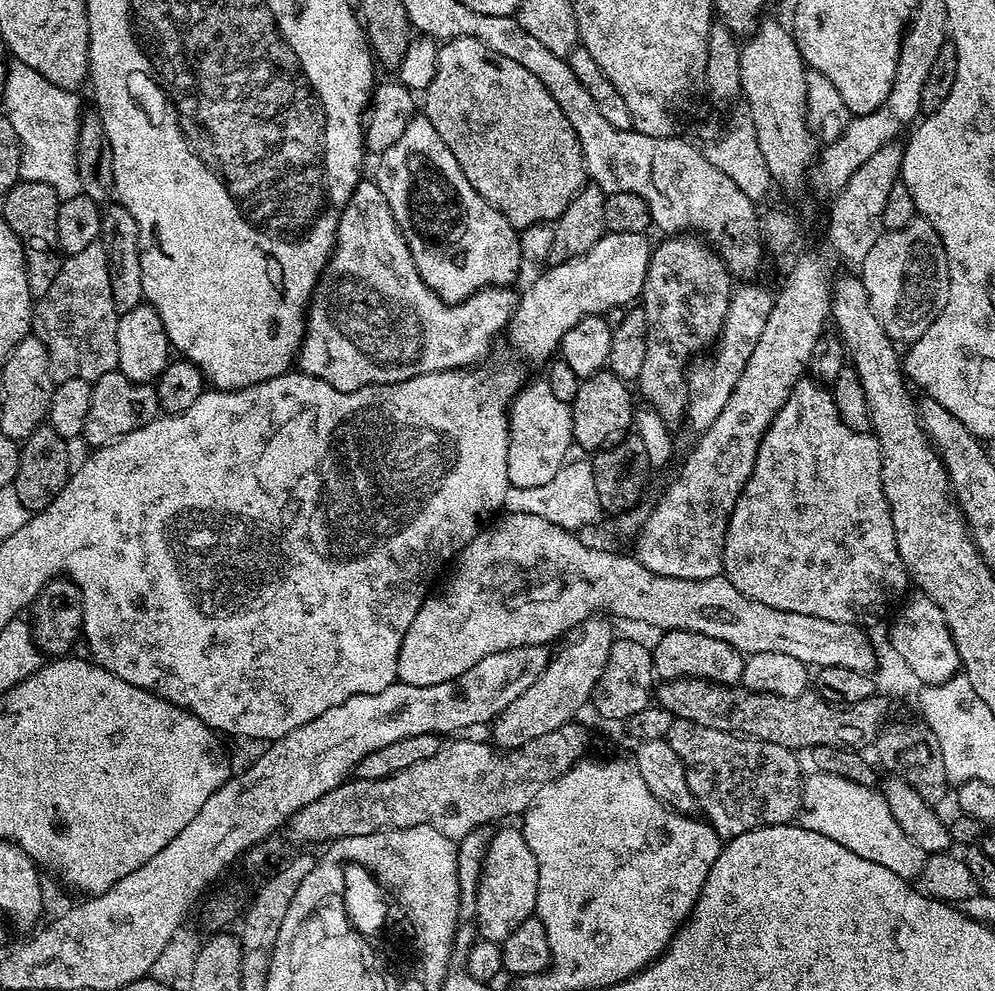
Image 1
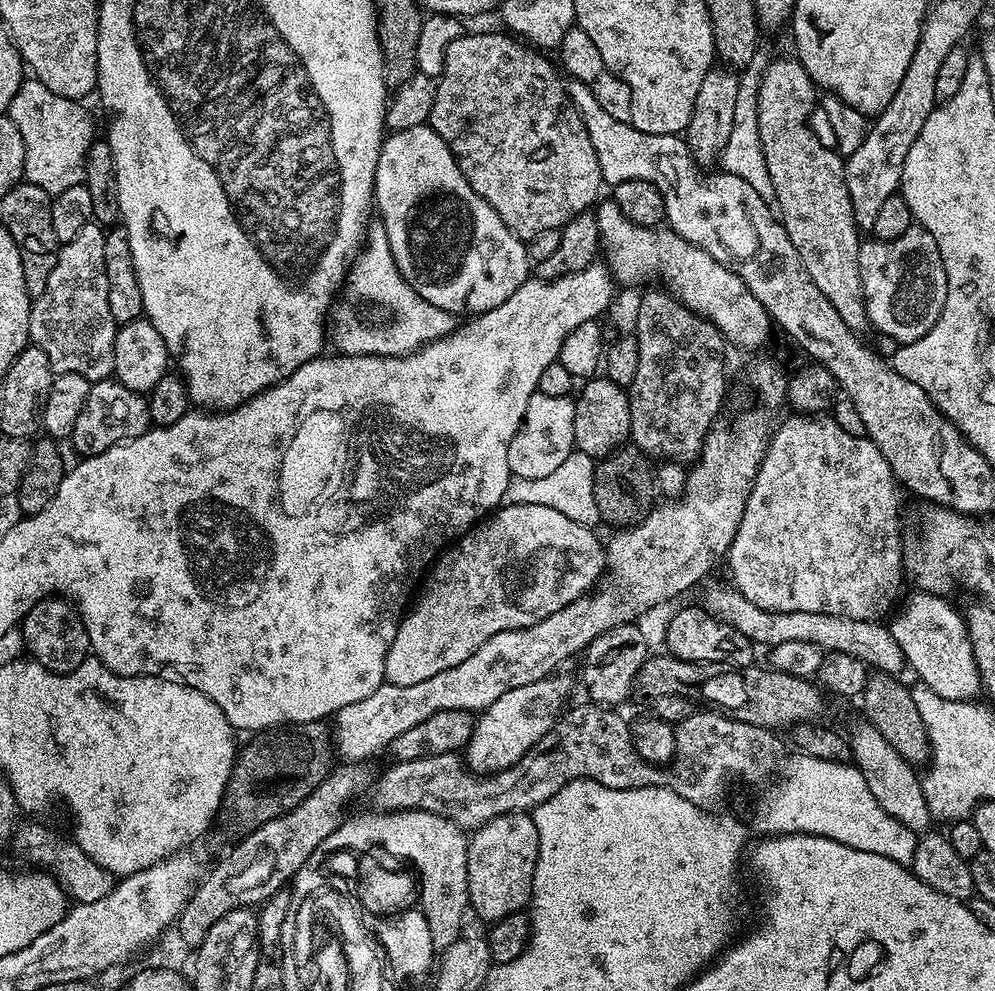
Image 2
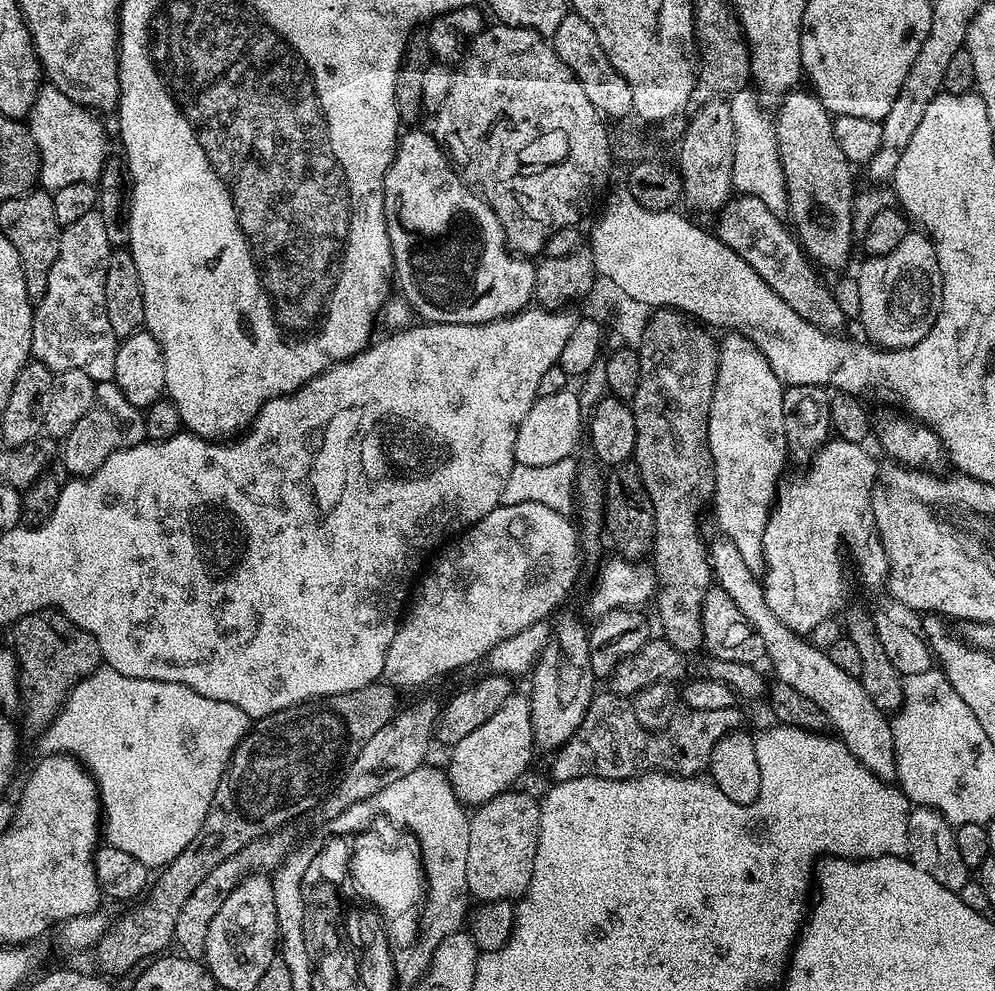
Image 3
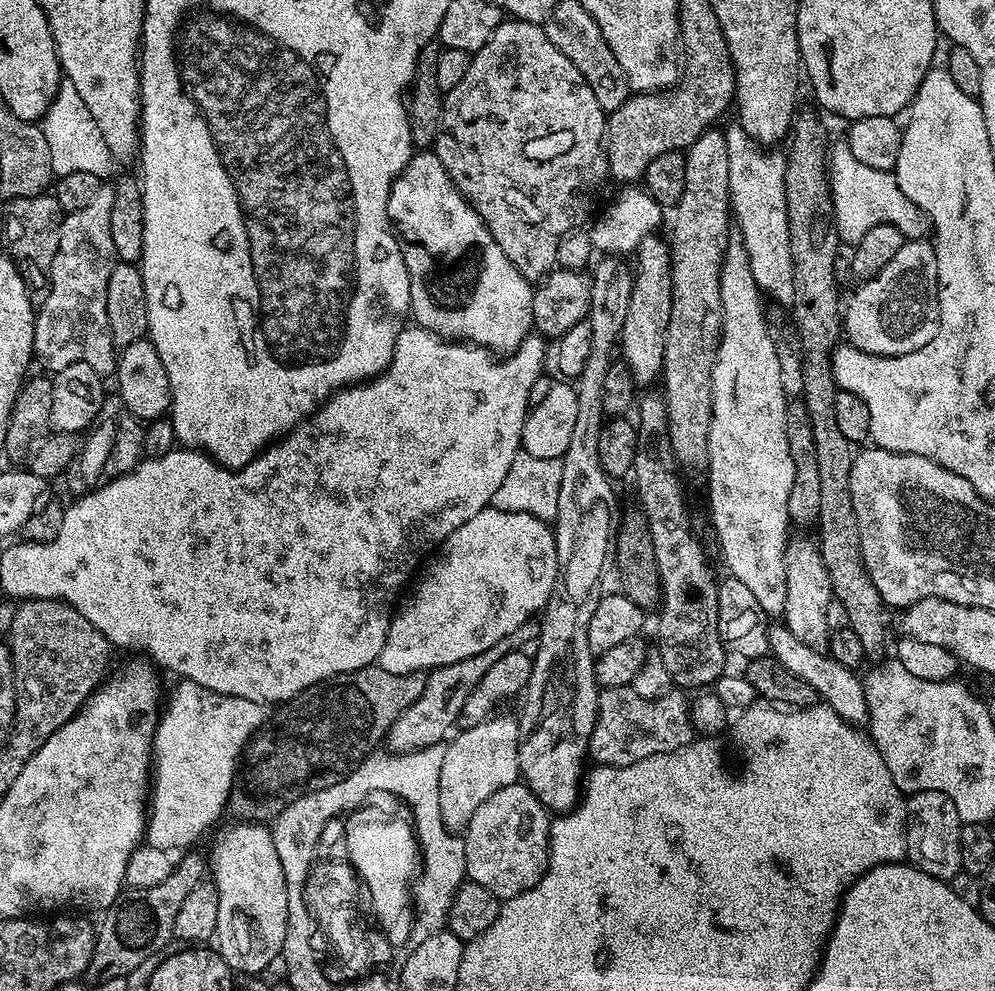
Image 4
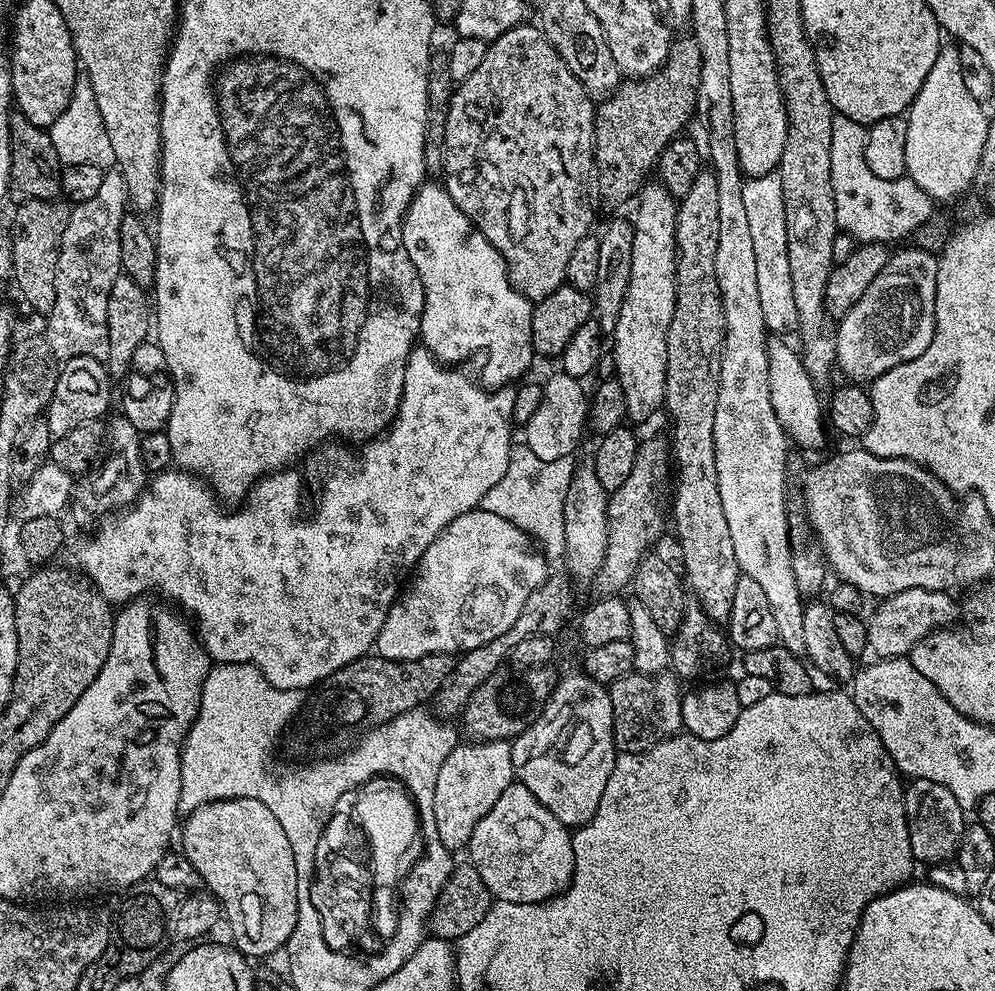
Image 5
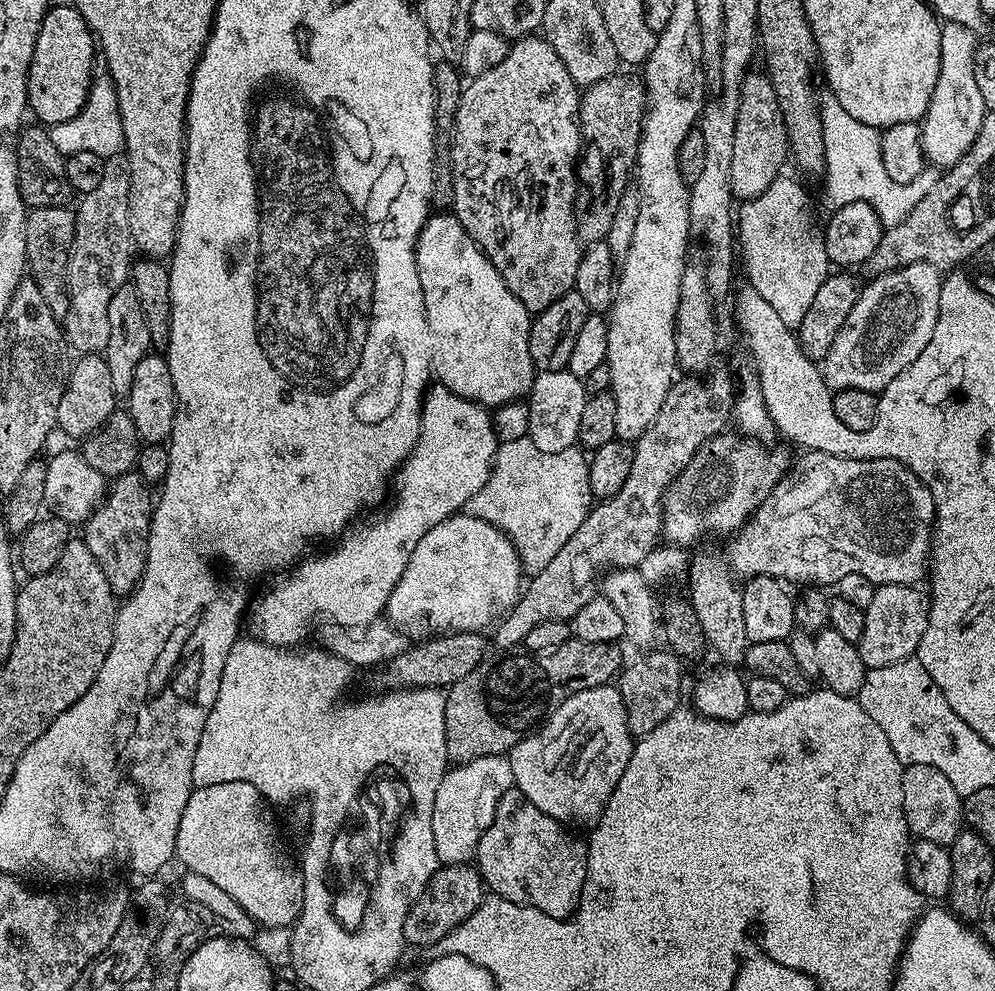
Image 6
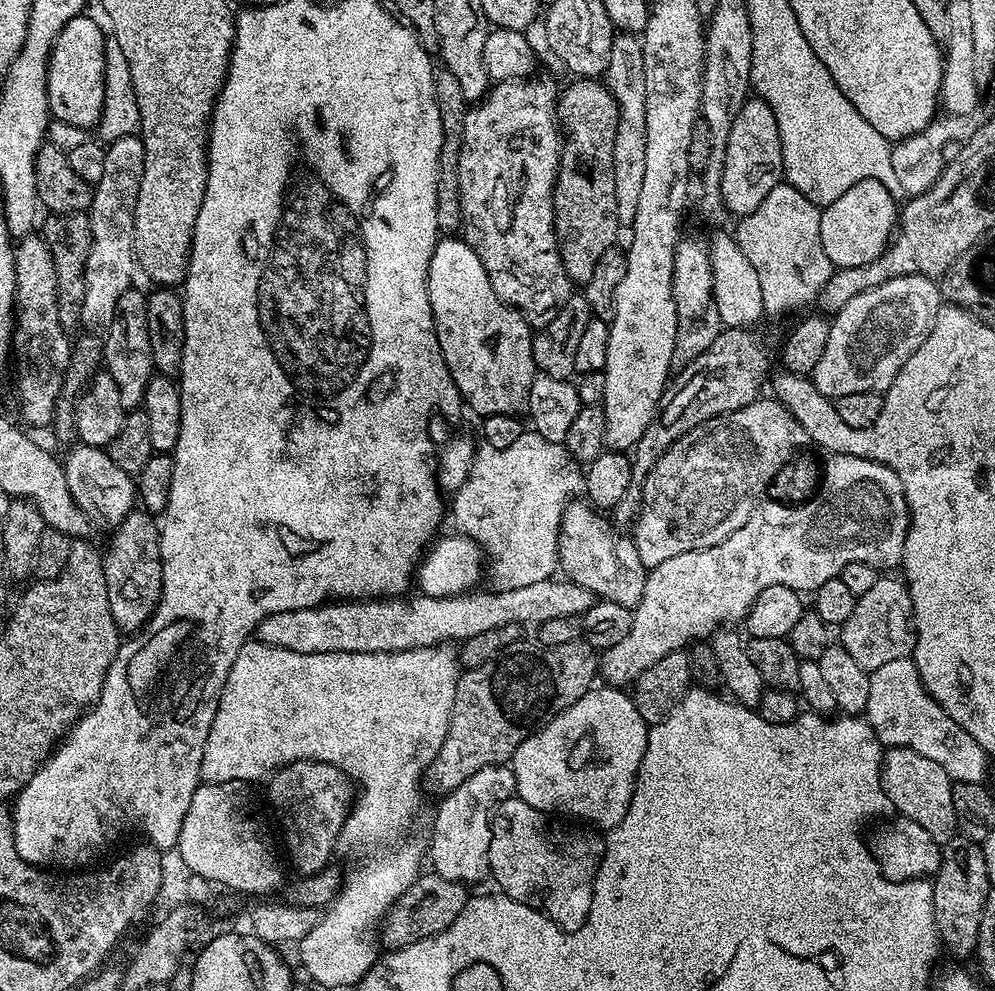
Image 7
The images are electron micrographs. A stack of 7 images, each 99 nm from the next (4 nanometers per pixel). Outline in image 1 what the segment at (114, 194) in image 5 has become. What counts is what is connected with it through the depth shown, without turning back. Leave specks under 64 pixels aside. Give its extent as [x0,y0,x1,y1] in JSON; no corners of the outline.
[31,242,120,382]

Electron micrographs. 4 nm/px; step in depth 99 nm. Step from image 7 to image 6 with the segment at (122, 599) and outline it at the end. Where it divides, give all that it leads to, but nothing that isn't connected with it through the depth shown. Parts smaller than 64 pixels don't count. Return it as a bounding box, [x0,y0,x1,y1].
[82,470,153,598]

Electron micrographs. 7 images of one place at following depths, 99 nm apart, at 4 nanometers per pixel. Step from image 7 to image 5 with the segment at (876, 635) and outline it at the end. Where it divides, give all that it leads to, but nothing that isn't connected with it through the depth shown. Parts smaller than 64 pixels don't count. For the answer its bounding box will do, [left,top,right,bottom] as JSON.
[867,590,958,658]

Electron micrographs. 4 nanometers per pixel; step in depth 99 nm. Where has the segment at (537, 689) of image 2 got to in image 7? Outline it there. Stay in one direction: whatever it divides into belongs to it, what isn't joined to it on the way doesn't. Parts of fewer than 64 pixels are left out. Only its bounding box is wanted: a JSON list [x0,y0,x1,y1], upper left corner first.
[426,764,515,886]

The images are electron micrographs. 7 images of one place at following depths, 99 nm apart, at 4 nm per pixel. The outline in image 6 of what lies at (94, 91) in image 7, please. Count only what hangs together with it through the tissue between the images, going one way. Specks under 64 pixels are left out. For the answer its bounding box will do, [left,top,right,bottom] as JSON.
[28,3,98,126]

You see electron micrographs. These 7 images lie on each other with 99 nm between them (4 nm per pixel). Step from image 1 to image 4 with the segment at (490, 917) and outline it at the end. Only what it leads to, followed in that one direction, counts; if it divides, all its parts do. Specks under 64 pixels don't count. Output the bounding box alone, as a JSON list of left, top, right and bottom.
[463,782,549,902]

